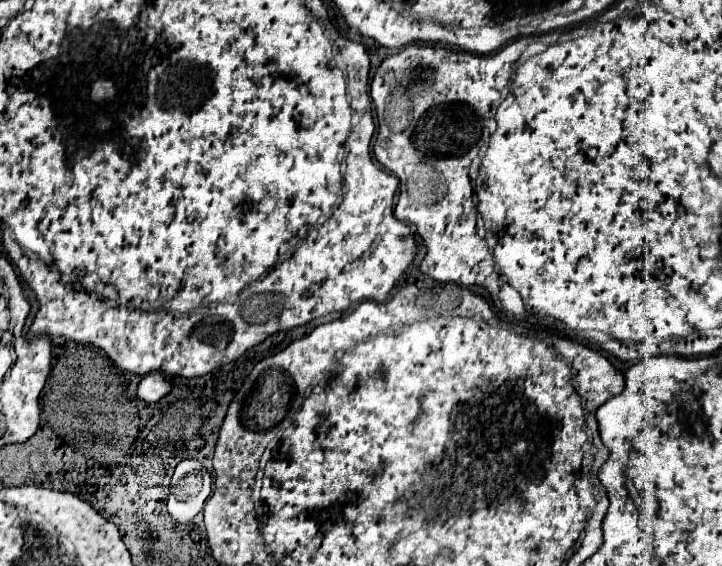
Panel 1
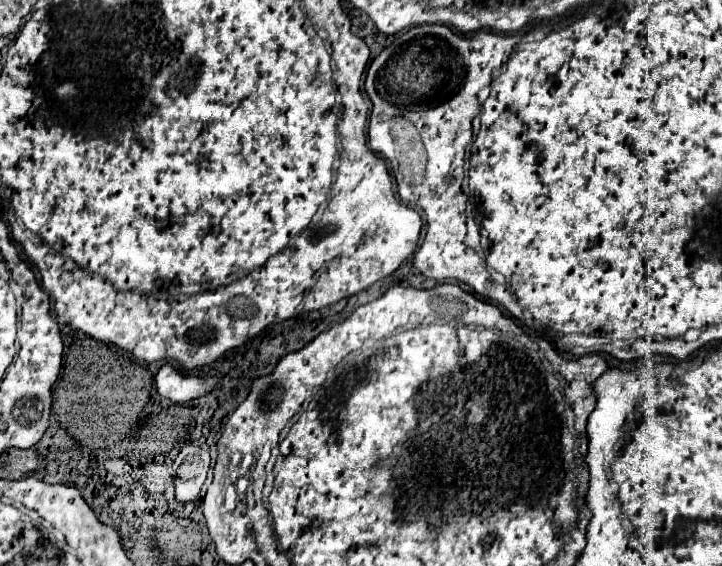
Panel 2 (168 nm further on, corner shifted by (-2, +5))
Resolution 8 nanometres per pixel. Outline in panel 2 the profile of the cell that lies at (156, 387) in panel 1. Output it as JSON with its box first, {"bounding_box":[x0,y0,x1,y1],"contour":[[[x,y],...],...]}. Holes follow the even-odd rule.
{"bounding_box":[155,364,217,404],"contour":[[[165,364],[155,376],[157,392],[175,404],[185,404],[213,392],[217,382],[217,376],[183,376],[171,364]]]}

